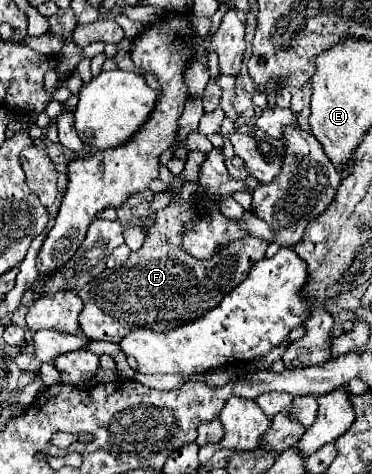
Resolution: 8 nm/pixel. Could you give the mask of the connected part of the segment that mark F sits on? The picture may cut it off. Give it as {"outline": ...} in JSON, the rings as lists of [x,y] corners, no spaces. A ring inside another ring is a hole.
{"outline":[[[170,201],[156,213],[154,227],[146,229],[146,241],[140,251],[132,253],[118,269],[106,269],[90,285],[78,289],[84,303],[80,313],[80,329],[94,341],[118,343],[128,329],[174,329],[186,321],[194,321],[214,309],[226,293],[238,287],[254,263],[264,259],[268,243],[256,237],[244,237],[208,261],[198,261],[182,249],[182,233],[190,225],[194,203]]]}

